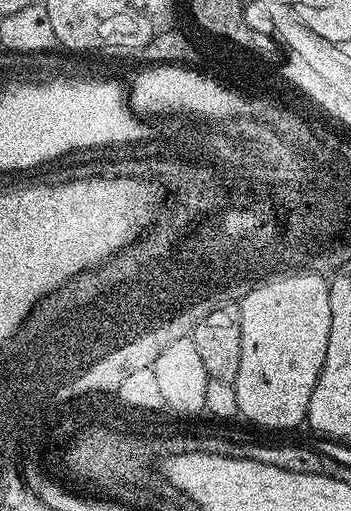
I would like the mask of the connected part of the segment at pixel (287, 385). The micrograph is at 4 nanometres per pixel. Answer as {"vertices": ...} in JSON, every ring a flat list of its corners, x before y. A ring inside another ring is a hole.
{"vertices":[[321,279,271,281,270,287,245,293,240,309,243,353,235,380,240,418,273,431,304,424,331,333,331,301,325,303]]}

